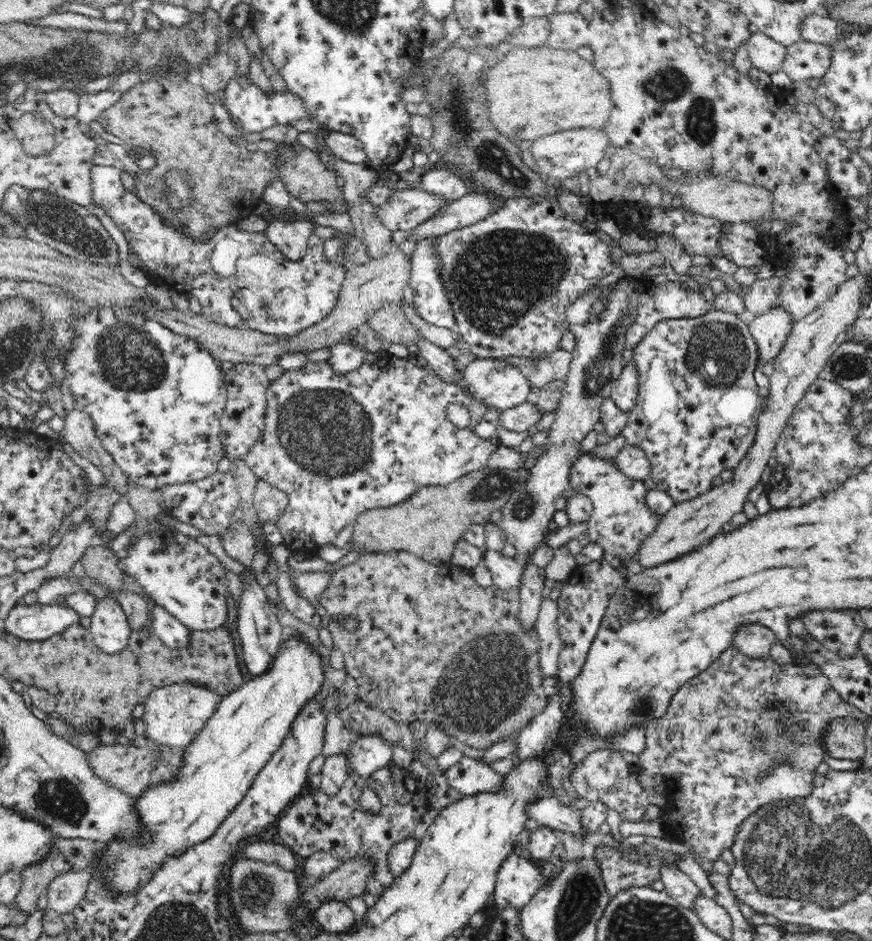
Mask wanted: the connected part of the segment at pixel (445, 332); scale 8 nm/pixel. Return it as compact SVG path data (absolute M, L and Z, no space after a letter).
M405 303L403 305L403 310L409 323L415 326L421 337L427 342L446 351L450 348L457 347L461 335L456 329L442 328L426 322L416 312L415 308L412 308L412 306L408 306Z

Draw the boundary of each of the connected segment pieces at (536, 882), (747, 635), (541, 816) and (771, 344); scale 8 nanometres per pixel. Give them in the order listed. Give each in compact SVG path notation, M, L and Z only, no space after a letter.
M515 851L501 864L491 898L498 908L521 909L544 886L541 869L523 852Z
M760 624L742 625L734 635L732 646L738 647L746 656L765 659L771 656L771 646L776 643L775 634Z
M537 797L527 807L530 819L538 821L541 827L546 827L562 833L580 835L583 832L580 823L580 812L576 807L565 806L556 797Z
M776 306L752 321L749 329L757 347L757 365L764 366L778 357L793 324L792 317Z

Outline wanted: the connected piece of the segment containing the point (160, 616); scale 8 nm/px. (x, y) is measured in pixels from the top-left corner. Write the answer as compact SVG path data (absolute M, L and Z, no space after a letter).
M154 605L151 609L150 626L156 636L170 648L182 648L190 640L188 627L170 615L160 605Z

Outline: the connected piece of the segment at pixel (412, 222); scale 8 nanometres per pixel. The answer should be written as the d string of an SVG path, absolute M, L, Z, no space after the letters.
M398 188L386 204L377 207L378 218L391 231L411 231L439 213L448 200L421 188Z

